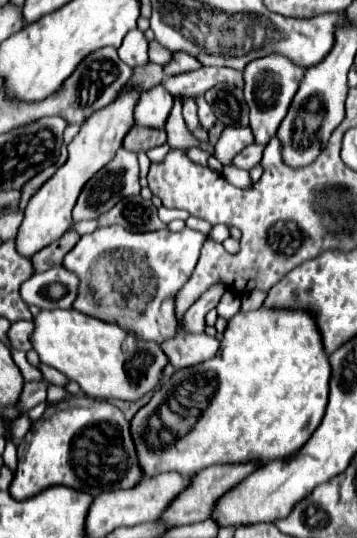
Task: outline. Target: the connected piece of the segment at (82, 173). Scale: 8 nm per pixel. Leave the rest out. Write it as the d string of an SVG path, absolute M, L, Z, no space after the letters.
M126 86L112 104L100 108L82 122L80 132L68 144L68 160L48 182L44 182L44 186L30 198L26 206L24 220L16 236L22 256L34 256L40 248L48 246L52 240L58 240L70 228L72 204L76 204L76 196L80 194L84 184L116 156L116 150L122 146L124 136L134 126L134 106L138 104L140 92L142 88Z

